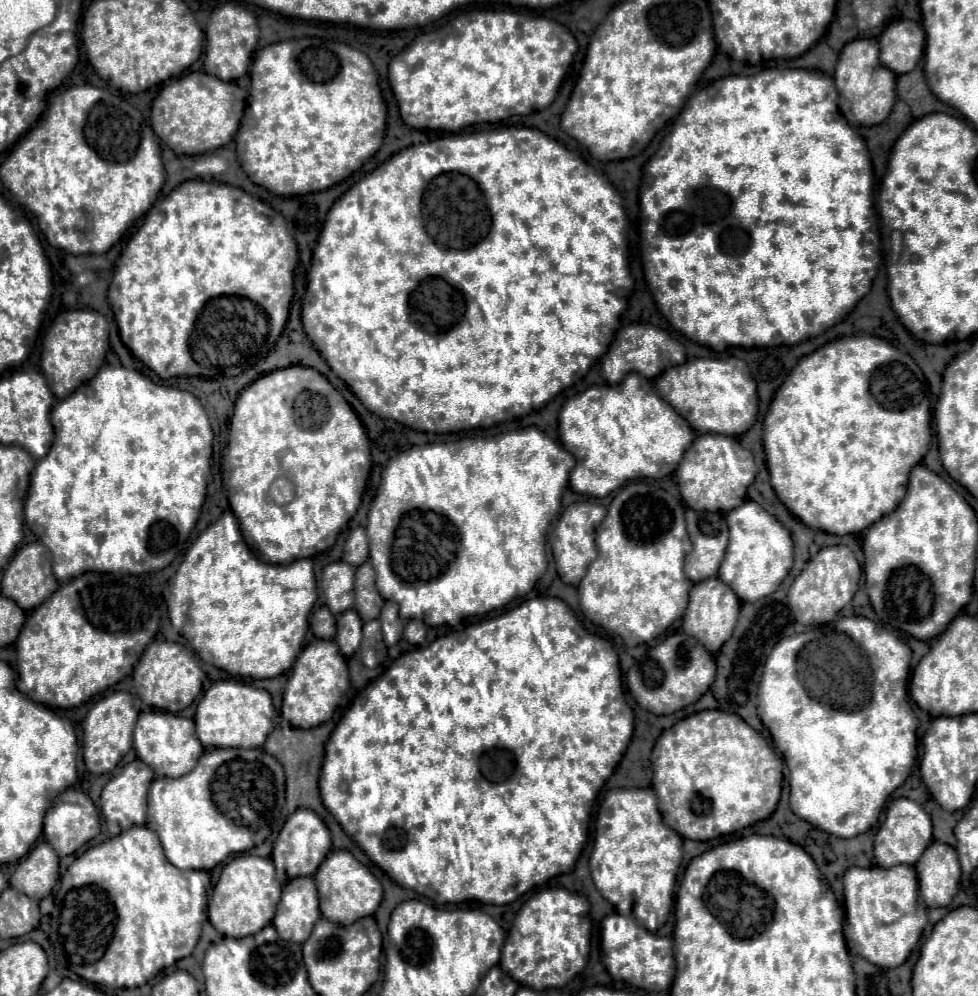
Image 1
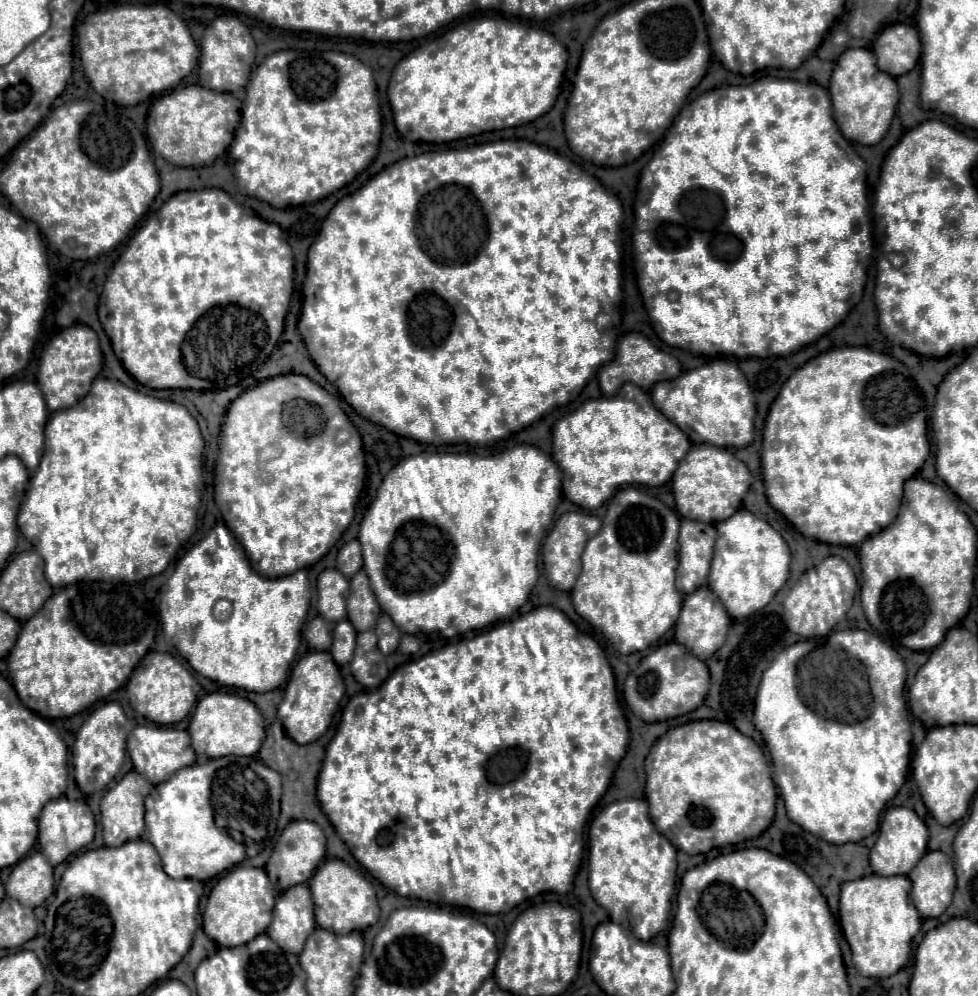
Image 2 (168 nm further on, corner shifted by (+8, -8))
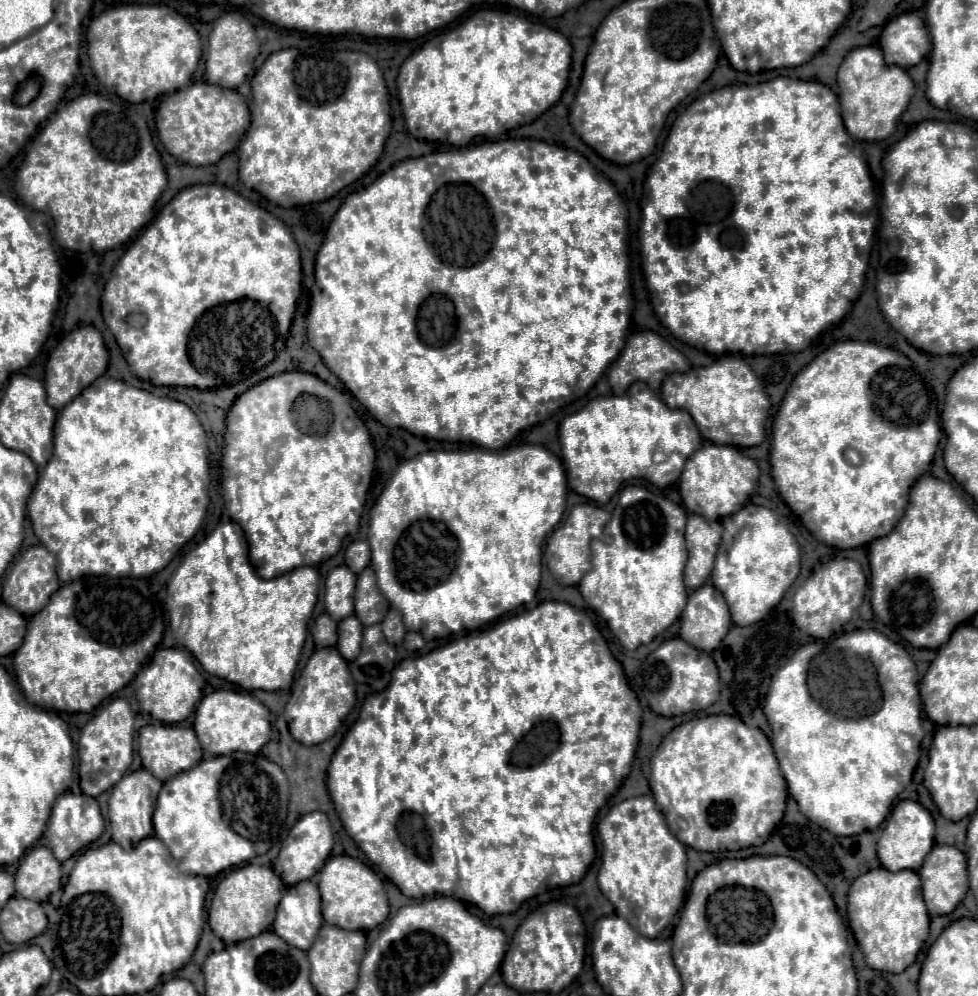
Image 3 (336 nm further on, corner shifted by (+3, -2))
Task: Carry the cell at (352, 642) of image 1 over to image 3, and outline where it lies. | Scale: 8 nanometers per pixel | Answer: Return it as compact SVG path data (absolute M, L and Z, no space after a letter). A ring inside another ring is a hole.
M350 615L348 619L342 619L338 623L338 651L344 655L346 661L356 659L360 655L360 643L362 643L362 623Z

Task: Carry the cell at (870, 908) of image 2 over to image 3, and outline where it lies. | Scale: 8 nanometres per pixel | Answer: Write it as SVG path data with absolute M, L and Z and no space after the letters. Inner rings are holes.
M878 867L856 877L848 891L847 922L870 969L900 973L910 967L916 961L924 939L928 937L930 923L924 899L920 895L918 873L892 873Z

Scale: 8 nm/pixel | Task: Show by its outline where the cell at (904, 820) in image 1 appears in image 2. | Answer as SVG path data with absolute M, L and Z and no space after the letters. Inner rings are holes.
M891 807L885 813L885 819L879 829L879 837L875 841L875 847L871 849L869 861L871 861L873 873L883 875L883 877L907 875L917 865L917 861L927 853L927 839L929 839L927 825L923 823L921 817L917 817L917 813L913 809Z

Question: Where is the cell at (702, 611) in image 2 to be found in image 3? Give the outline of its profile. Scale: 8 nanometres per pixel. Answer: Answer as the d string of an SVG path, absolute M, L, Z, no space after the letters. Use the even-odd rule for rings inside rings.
M704 583L696 591L692 591L690 597L688 597L688 605L686 605L686 609L682 611L682 617L680 617L680 637L686 643L694 645L696 649L712 653L720 645L724 635L728 633L730 625L732 625L732 619L730 619L724 595L712 583Z

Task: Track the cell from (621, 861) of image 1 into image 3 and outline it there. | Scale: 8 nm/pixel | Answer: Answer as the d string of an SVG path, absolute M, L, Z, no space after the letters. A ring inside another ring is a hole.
M652 795L630 797L600 819L598 837L602 841L602 867L598 871L600 891L616 907L616 913L654 939L679 912L686 894L686 847L672 835L664 815L656 809Z

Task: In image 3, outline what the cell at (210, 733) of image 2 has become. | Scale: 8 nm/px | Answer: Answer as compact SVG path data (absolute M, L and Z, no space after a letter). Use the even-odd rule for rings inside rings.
M218 689L200 701L194 719L194 731L200 739L202 749L210 755L228 755L232 751L258 753L270 741L268 715L270 711L250 693Z

